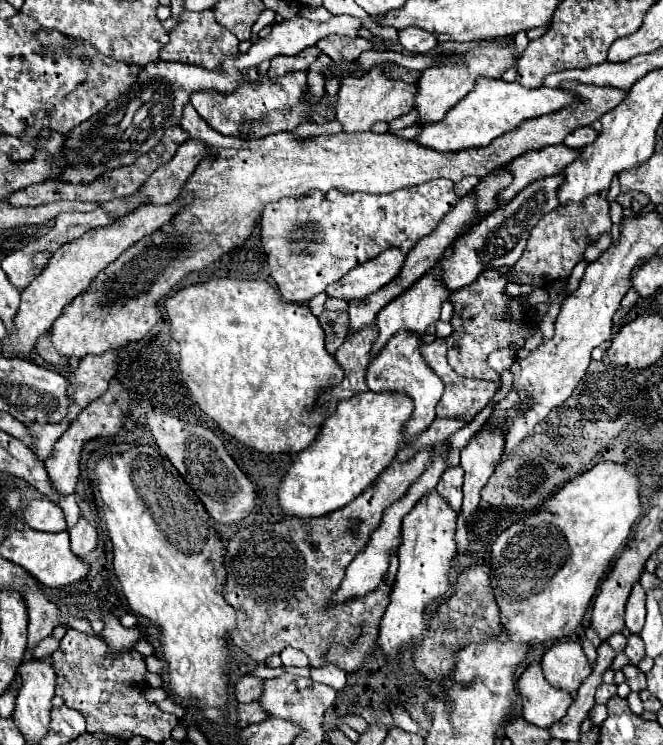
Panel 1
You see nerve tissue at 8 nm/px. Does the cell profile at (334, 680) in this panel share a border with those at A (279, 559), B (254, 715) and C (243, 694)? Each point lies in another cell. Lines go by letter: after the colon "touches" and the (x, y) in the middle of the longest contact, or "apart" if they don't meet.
A: touches (330, 664)
B: apart
C: apart

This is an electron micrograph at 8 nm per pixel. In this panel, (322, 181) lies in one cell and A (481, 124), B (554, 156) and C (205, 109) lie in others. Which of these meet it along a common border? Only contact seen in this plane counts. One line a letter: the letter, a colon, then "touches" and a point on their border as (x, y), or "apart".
A: touches (503, 134)
B: touches (532, 151)
C: touches (211, 126)

